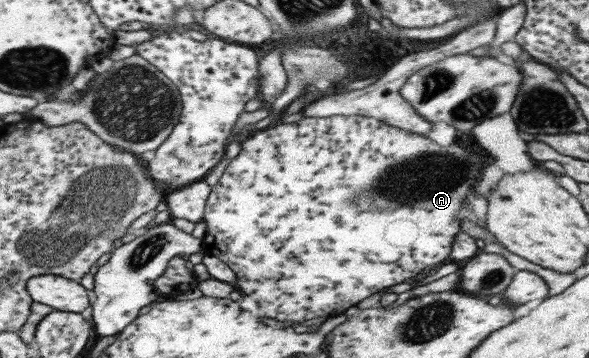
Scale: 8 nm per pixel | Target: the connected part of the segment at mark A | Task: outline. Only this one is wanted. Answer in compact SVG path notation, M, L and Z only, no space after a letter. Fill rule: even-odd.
M329 116L326 118L302 118L294 123L281 123L268 130L258 130L240 143L240 151L230 159L221 177L210 188L204 210L203 222L206 232L201 238L201 253L216 257L235 274L236 290L250 296L266 318L276 318L286 327L306 323L308 320L325 316L326 319L341 317L350 306L355 306L366 296L400 284L406 278L416 276L420 270L444 262L450 254L455 234L460 231L460 222L468 217L464 212L464 200L472 195L472 182L480 176L484 162L453 141L451 145L440 146L427 136L406 132L367 116Z

